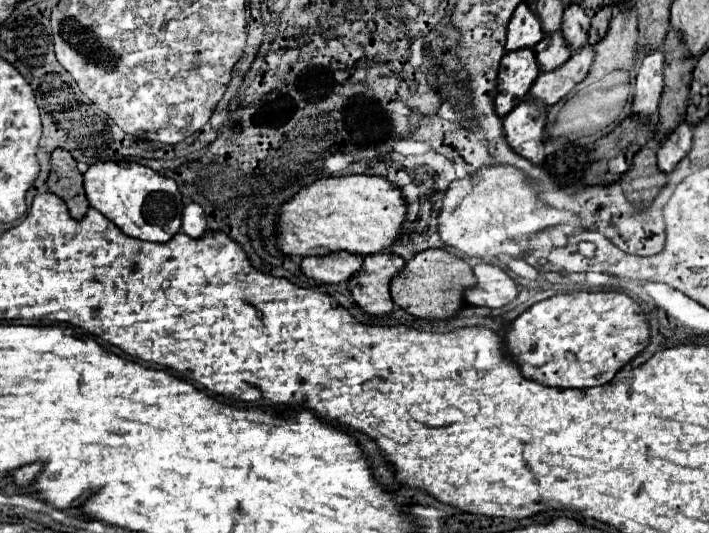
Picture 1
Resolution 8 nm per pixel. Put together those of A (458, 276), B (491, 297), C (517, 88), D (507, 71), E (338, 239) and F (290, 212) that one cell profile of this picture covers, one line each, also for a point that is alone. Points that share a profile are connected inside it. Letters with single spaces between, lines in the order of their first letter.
A
B
C D
E F

